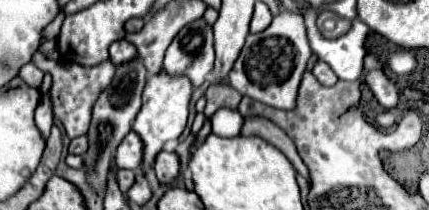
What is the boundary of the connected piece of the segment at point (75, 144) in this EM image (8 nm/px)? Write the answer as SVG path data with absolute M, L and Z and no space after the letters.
M80 136L71 140L69 145L69 154L83 155L89 148L87 136Z

